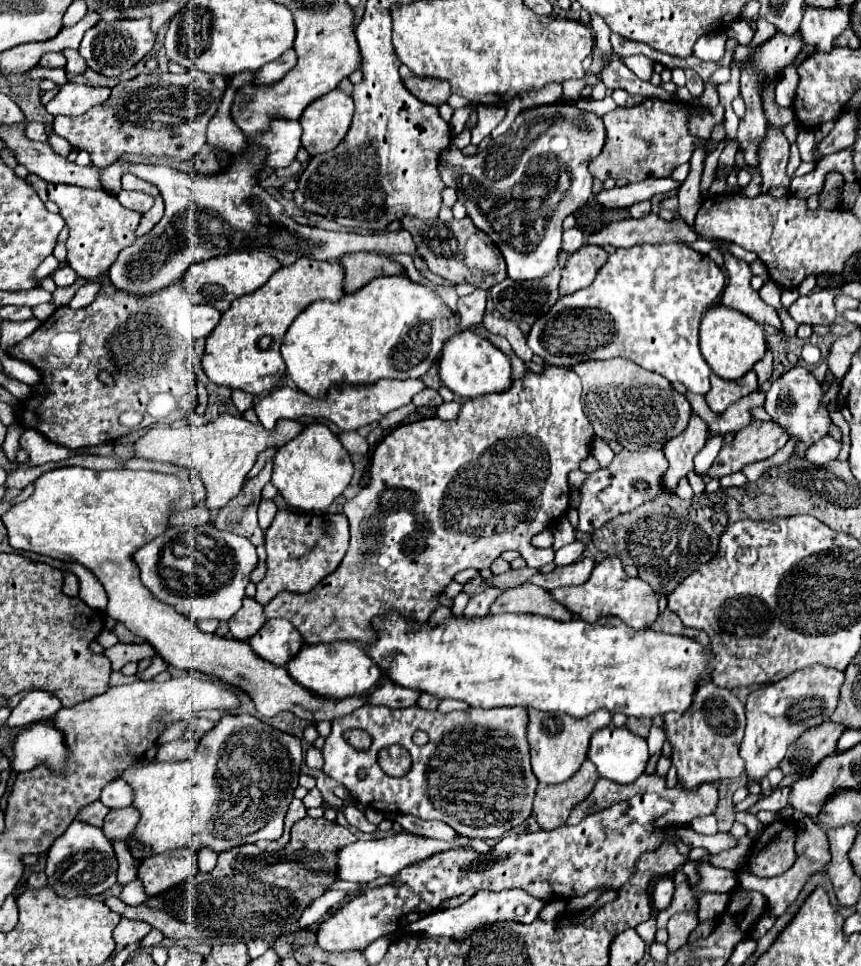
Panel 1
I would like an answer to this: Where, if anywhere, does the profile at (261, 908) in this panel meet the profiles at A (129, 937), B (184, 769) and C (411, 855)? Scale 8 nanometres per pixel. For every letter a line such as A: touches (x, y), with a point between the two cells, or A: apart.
A: touches (138, 920)
B: touches (236, 846)
C: touches (336, 858)

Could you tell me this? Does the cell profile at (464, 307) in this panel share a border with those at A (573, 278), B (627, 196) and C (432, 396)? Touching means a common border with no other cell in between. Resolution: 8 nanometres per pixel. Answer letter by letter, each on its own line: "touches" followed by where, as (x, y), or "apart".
A: apart
B: apart
C: apart

